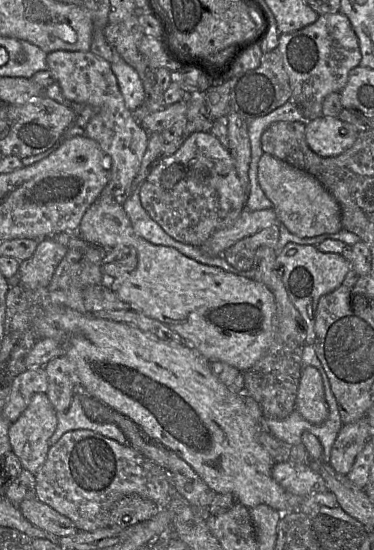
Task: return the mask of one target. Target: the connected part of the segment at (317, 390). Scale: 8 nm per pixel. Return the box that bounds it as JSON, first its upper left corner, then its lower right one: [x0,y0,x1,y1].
[295,366,329,424]

